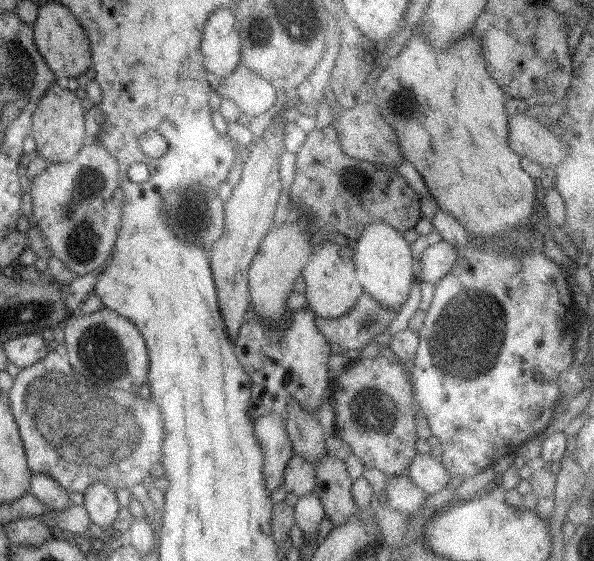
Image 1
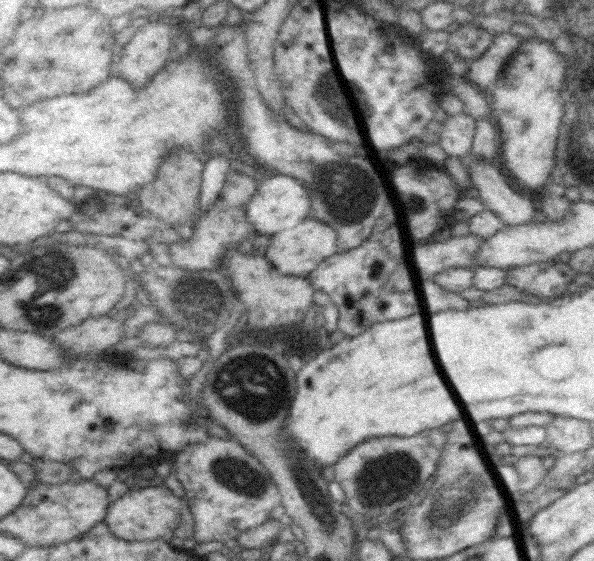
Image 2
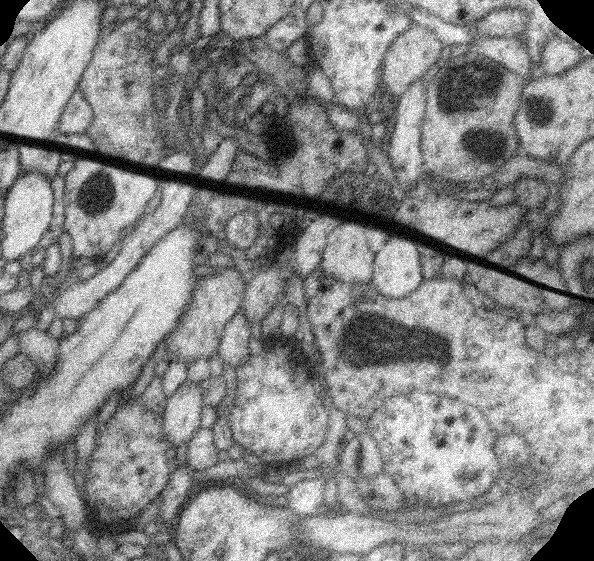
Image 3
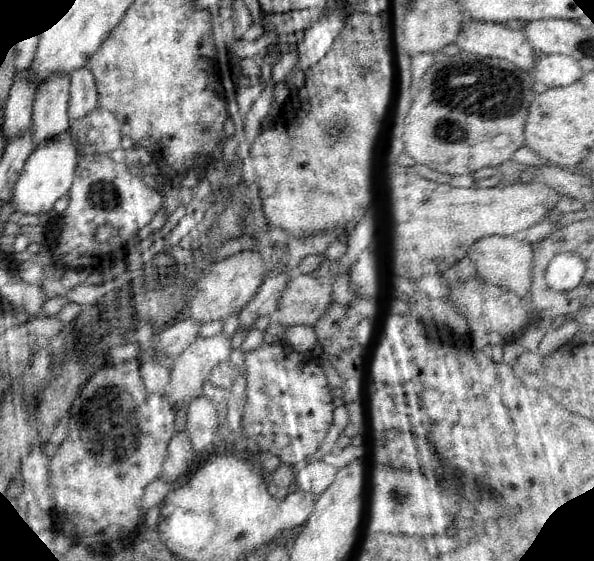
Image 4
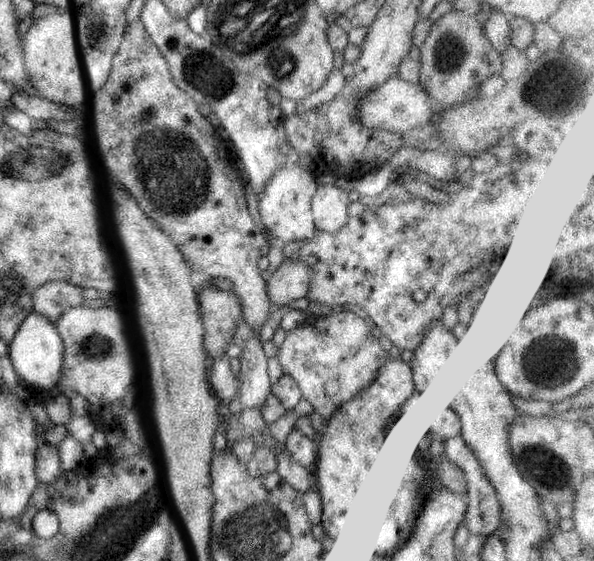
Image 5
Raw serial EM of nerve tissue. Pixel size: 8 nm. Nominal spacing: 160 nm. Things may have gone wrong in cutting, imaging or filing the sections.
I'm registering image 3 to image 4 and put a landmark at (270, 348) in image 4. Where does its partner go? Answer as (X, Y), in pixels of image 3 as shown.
(263, 341)

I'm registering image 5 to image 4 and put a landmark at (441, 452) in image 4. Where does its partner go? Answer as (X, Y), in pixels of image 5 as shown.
(546, 291)

